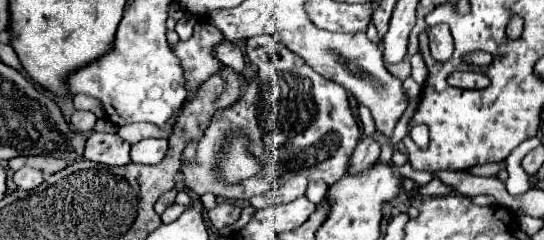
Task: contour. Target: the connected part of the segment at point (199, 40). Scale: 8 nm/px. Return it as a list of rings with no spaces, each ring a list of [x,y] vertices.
[[[199,22],[199,24],[195,24],[195,32],[187,42],[179,42],[179,44],[171,46],[183,64],[183,70],[187,76],[187,86],[189,86],[189,98],[199,88],[201,80],[207,80],[217,70],[221,70],[221,62],[217,58],[213,58],[213,54],[211,54],[213,46],[219,44],[221,40],[223,40],[221,32],[215,26],[211,26],[207,22]]]

